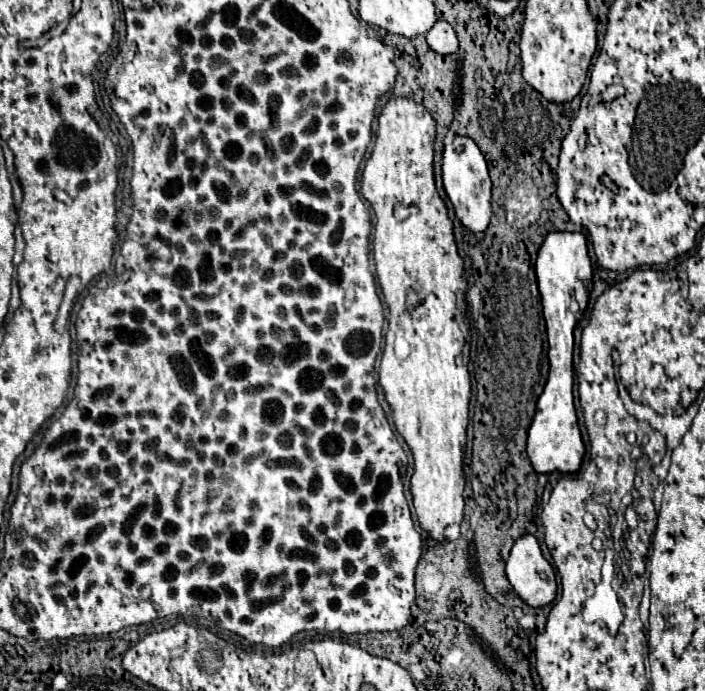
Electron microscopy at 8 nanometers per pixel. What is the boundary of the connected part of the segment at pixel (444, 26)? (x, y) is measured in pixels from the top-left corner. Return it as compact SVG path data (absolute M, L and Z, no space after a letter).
M436 21L436 25L426 33L426 39L428 39L428 45L440 55L458 53L456 31L446 21Z

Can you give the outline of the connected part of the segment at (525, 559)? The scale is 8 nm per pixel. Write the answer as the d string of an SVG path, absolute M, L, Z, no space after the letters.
M524 535L520 537L512 551L510 551L510 557L506 561L506 577L510 581L510 585L514 587L514 591L518 593L518 597L530 605L530 607L544 607L544 605L550 605L556 597L556 579L554 579L554 569L552 565L544 559L542 551L540 551L540 545L536 541L536 537L532 535Z

